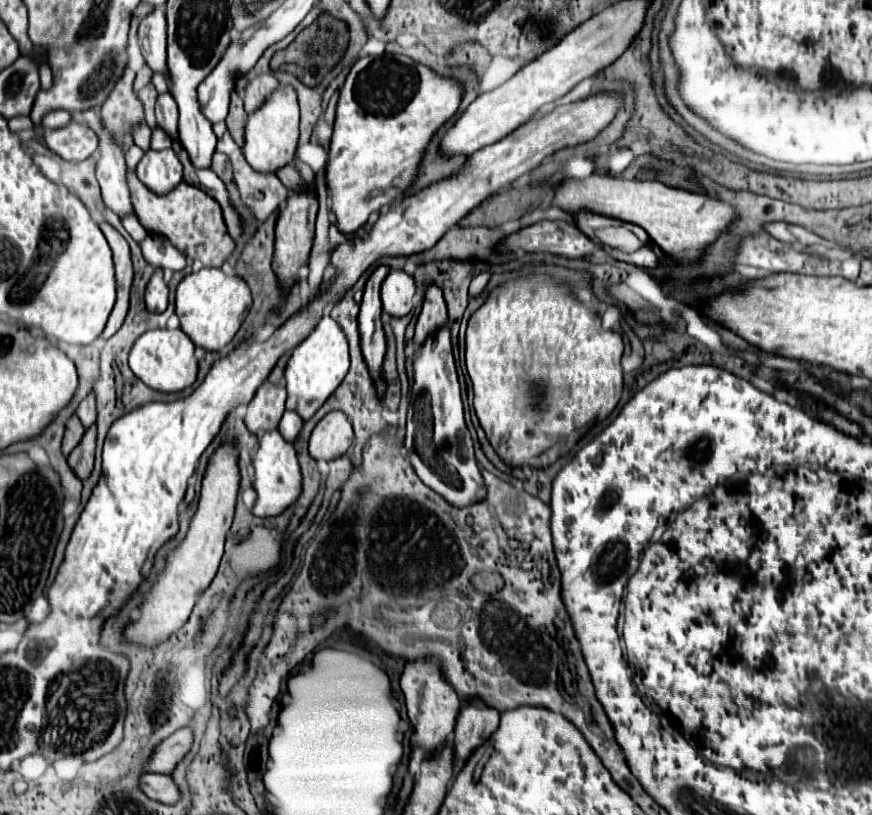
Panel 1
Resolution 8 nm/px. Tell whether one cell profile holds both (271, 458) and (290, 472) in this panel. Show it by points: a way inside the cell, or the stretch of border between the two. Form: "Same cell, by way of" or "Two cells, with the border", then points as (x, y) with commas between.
Same cell, by way of (269, 467)

